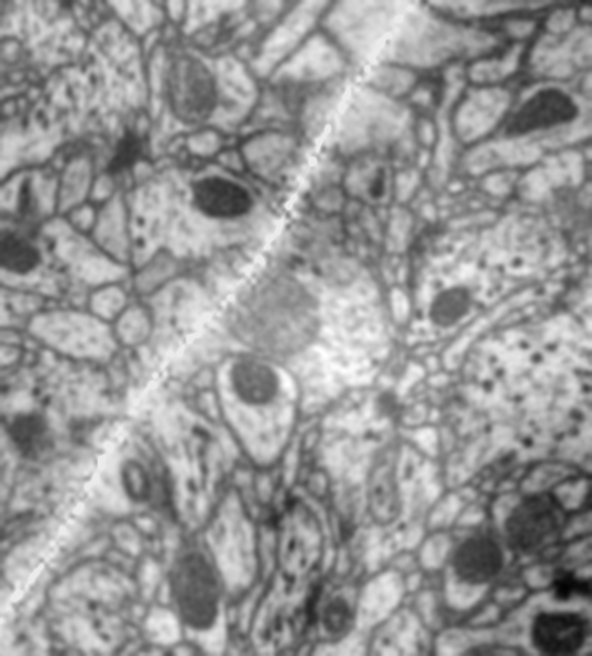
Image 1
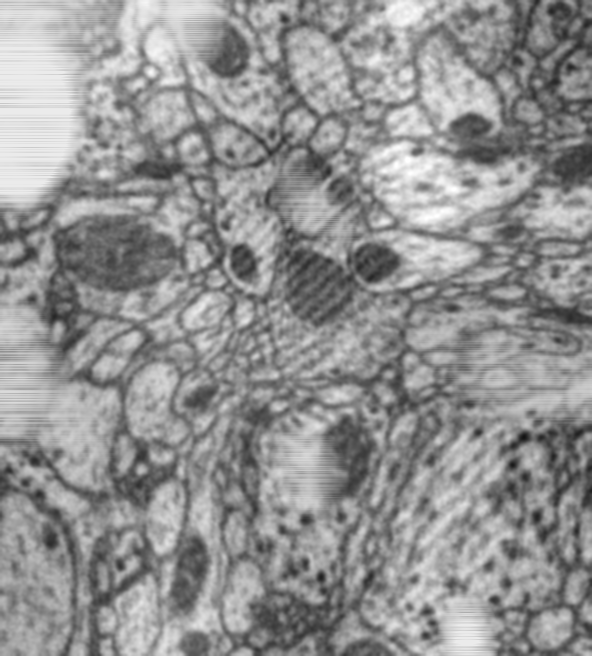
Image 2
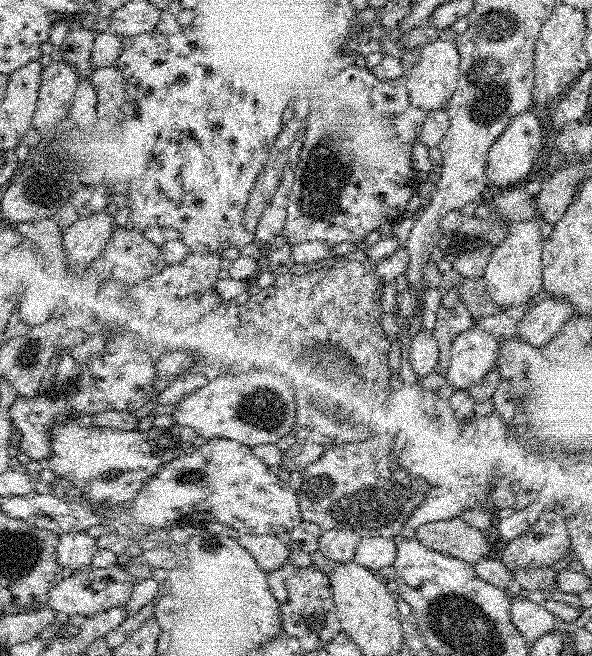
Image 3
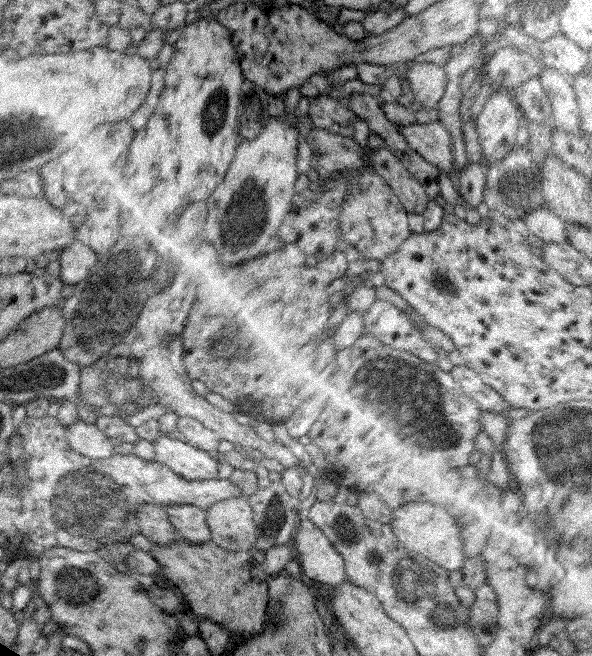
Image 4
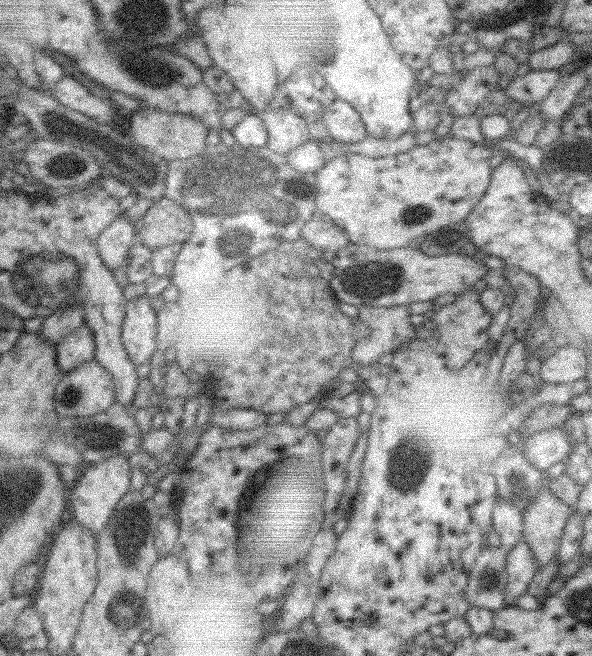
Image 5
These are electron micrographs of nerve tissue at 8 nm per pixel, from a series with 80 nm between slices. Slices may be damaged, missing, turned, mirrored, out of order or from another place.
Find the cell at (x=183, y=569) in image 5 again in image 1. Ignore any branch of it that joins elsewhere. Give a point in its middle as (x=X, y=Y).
(x=560, y=170)

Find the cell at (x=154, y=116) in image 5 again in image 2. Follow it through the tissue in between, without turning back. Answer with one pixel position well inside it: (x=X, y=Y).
(x=231, y=145)

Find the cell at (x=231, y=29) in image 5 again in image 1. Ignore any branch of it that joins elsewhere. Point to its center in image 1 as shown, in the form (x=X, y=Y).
(x=75, y=333)

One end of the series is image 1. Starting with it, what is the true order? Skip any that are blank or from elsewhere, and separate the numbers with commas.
1, 2, 3, 4, 5

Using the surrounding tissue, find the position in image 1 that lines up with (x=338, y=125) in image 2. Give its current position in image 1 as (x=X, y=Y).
(x=117, y=339)

